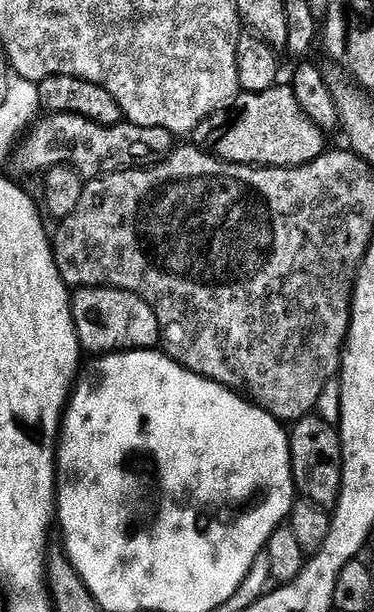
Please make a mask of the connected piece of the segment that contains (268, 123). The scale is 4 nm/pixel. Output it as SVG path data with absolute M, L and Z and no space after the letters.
M275 85L243 94L229 109L210 116L204 124L205 131L205 150L215 160L231 165L250 163L246 165L254 169L302 167L320 157L328 147L327 136L300 107L300 101L290 85Z

